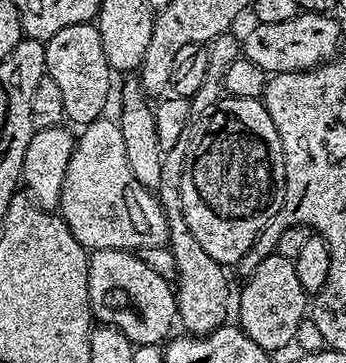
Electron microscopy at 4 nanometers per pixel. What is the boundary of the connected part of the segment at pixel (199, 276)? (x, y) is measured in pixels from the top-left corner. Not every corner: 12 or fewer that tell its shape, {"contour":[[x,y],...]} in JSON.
{"contour":[[190,129],[163,155],[157,197],[177,264],[177,322],[191,336],[228,321],[224,263],[189,232],[181,204]]}

